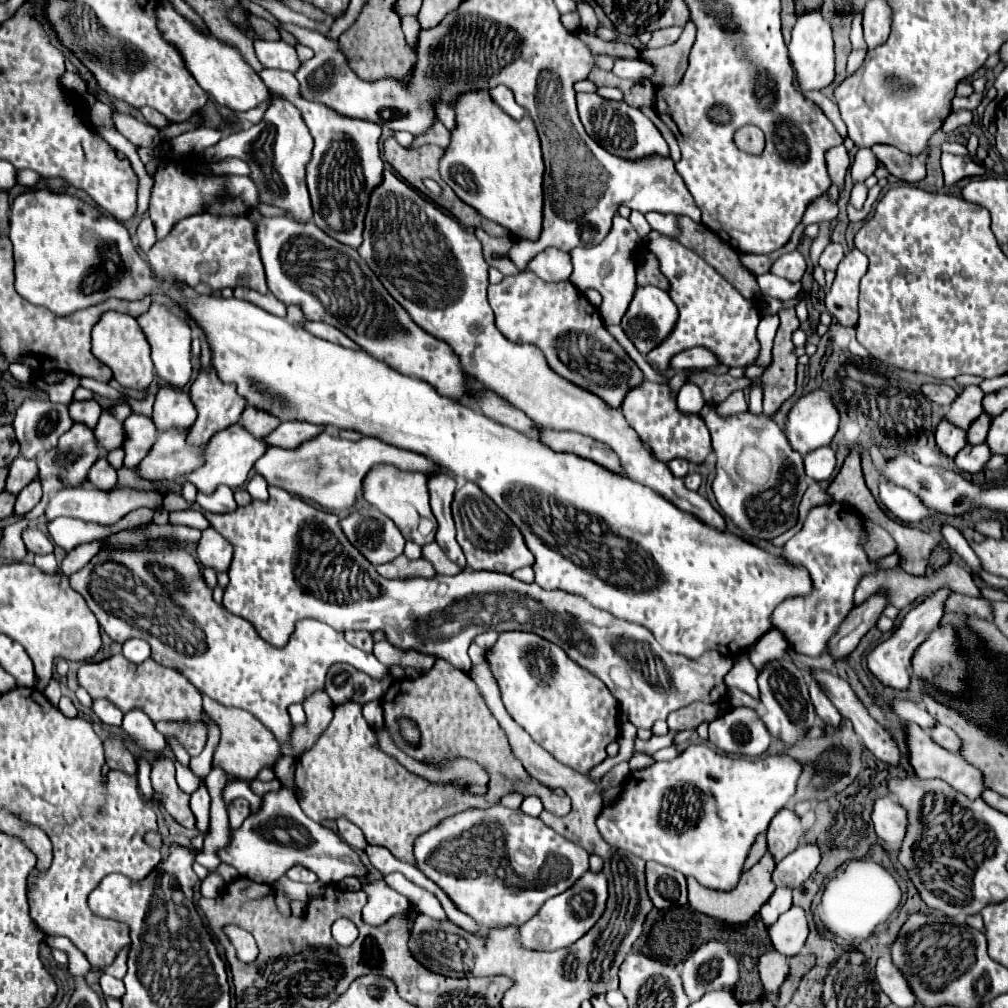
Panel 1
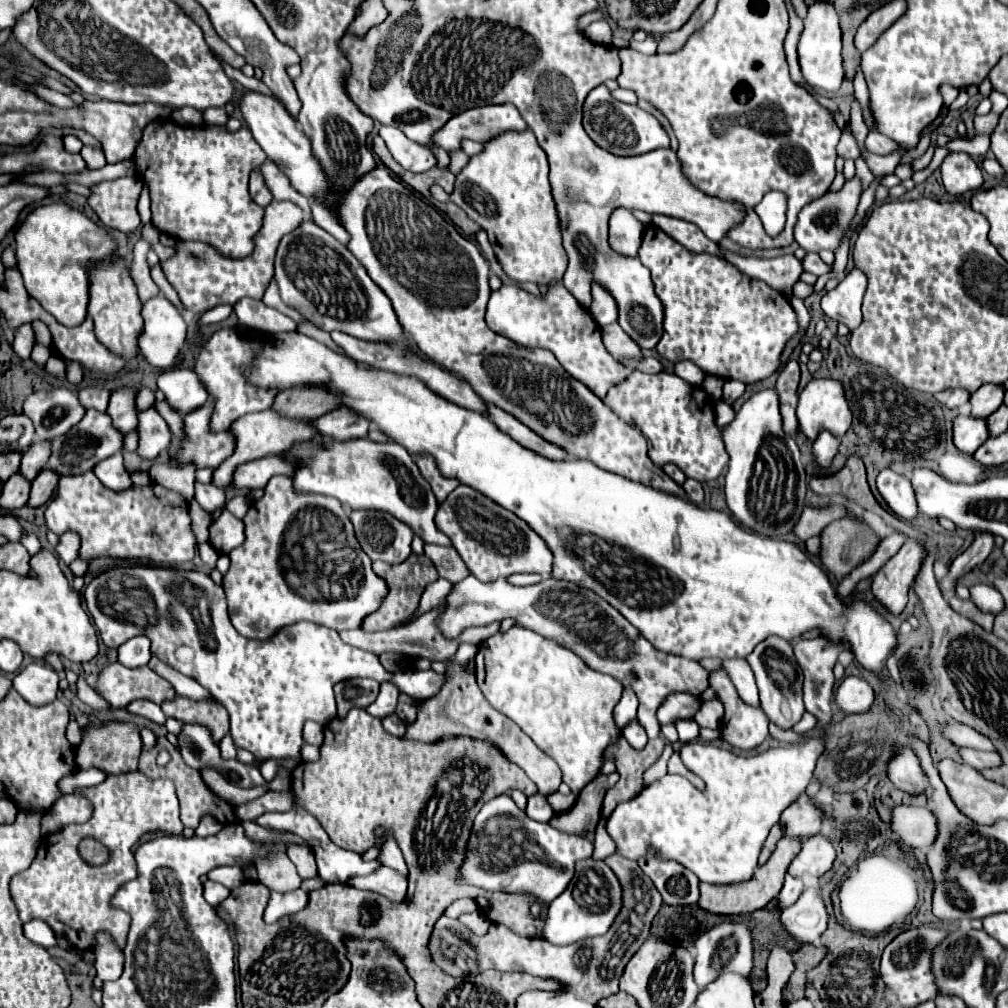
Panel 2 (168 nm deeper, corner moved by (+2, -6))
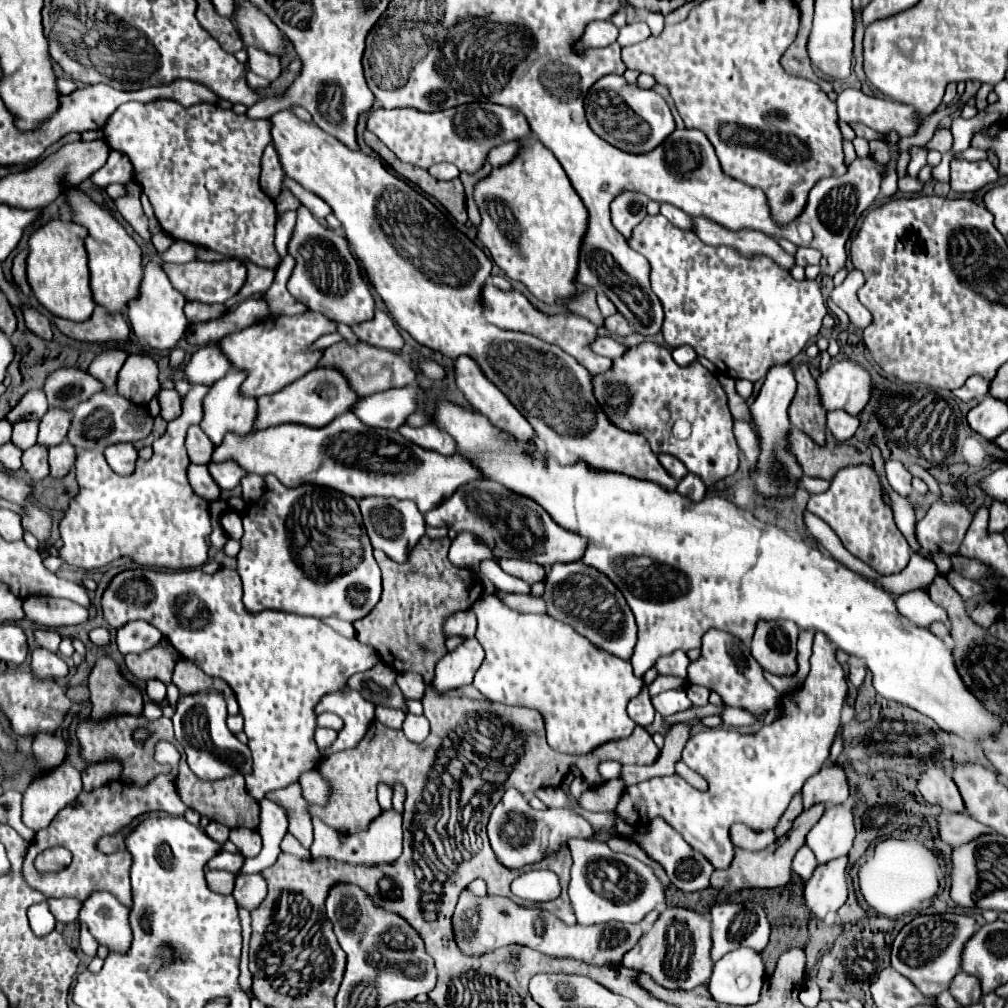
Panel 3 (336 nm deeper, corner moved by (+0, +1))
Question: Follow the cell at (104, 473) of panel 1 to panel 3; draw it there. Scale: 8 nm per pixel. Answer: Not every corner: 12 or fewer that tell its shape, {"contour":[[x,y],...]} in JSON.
{"contour":[[115,443],[105,459],[119,475],[131,475],[137,461],[133,443]]}

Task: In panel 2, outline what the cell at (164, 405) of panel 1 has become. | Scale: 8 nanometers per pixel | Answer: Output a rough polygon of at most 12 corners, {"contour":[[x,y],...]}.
{"contour":[[193,370],[157,378],[167,404],[181,416],[209,400]]}

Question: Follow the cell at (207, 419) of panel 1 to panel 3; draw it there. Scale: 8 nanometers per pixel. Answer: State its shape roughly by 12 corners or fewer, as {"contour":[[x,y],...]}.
{"contour":[[323,313],[267,317],[221,339],[247,371],[243,395],[271,395],[315,369]]}

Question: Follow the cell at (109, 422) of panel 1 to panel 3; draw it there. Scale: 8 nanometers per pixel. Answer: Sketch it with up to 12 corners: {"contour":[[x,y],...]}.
{"contour":[[131,355],[119,371],[117,391],[149,403],[159,391],[151,355]]}

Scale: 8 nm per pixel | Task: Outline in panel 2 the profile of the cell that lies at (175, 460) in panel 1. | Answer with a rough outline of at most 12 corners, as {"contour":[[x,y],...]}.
{"contour":[[211,406],[183,416],[179,468],[217,468],[233,454],[229,430],[209,432]]}

